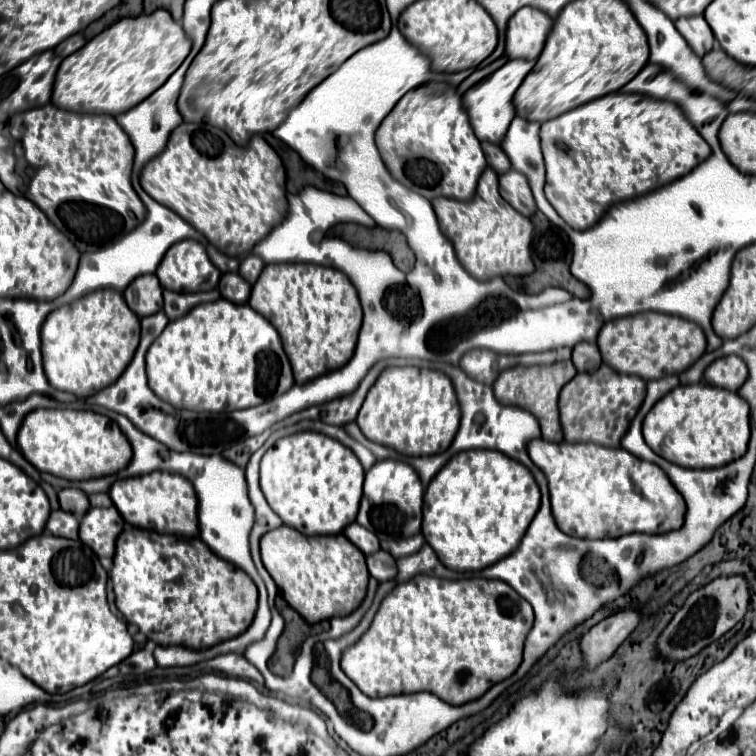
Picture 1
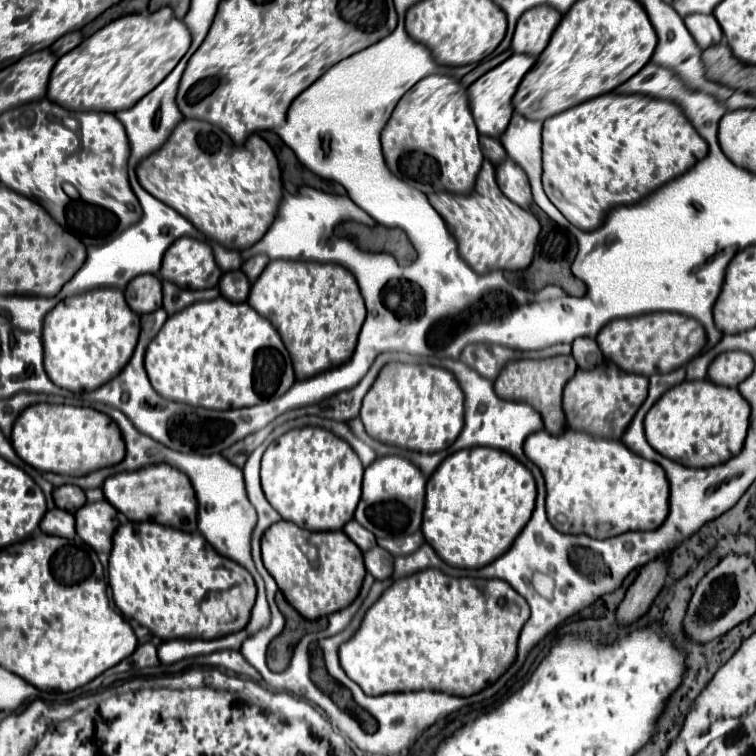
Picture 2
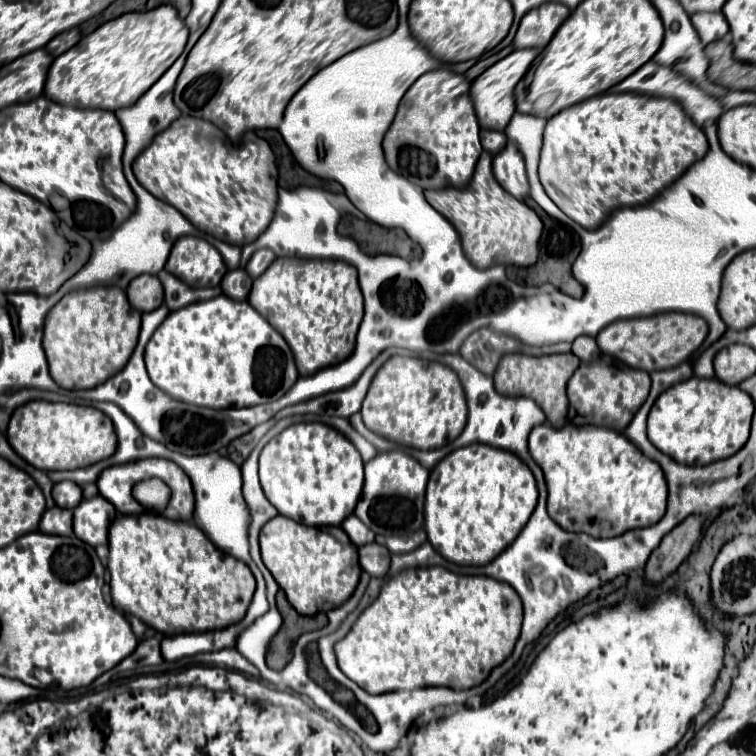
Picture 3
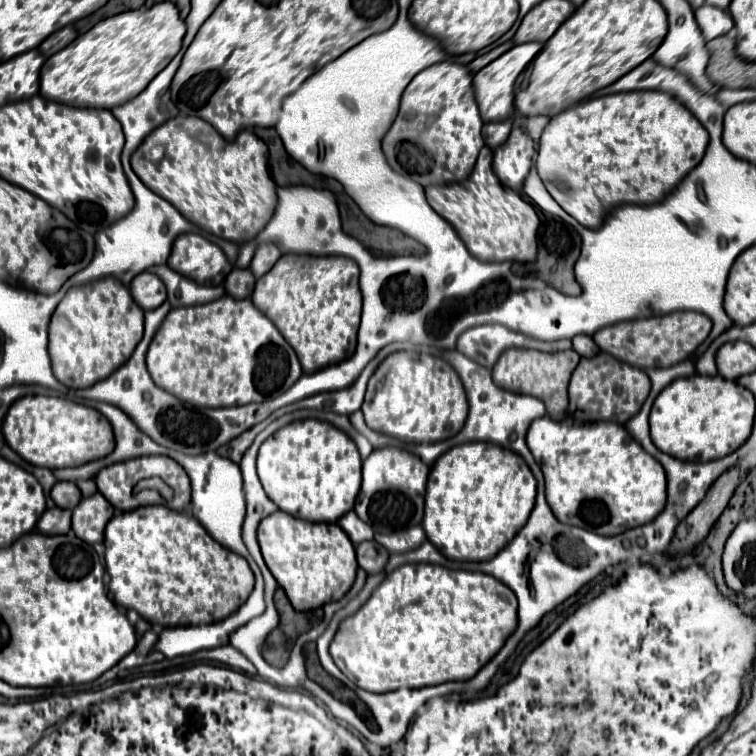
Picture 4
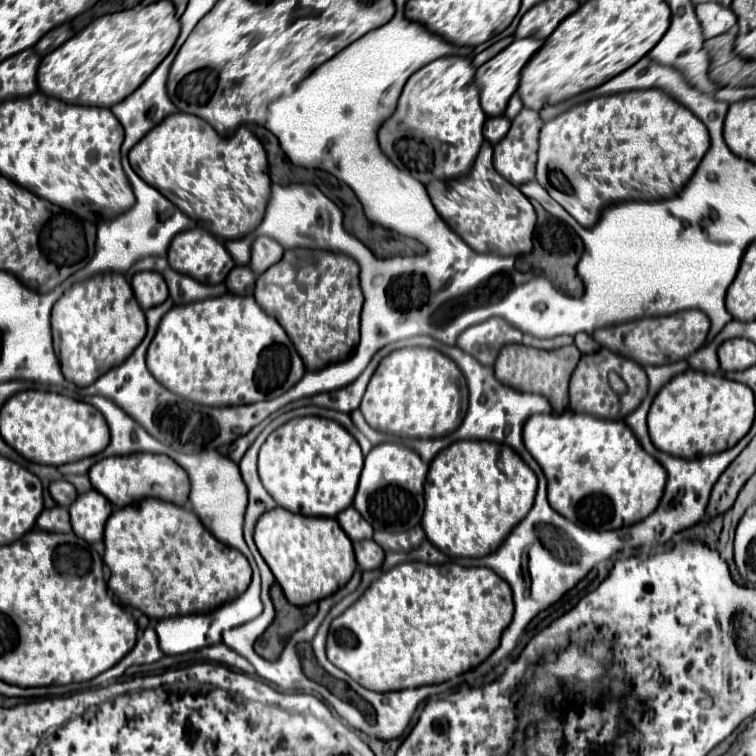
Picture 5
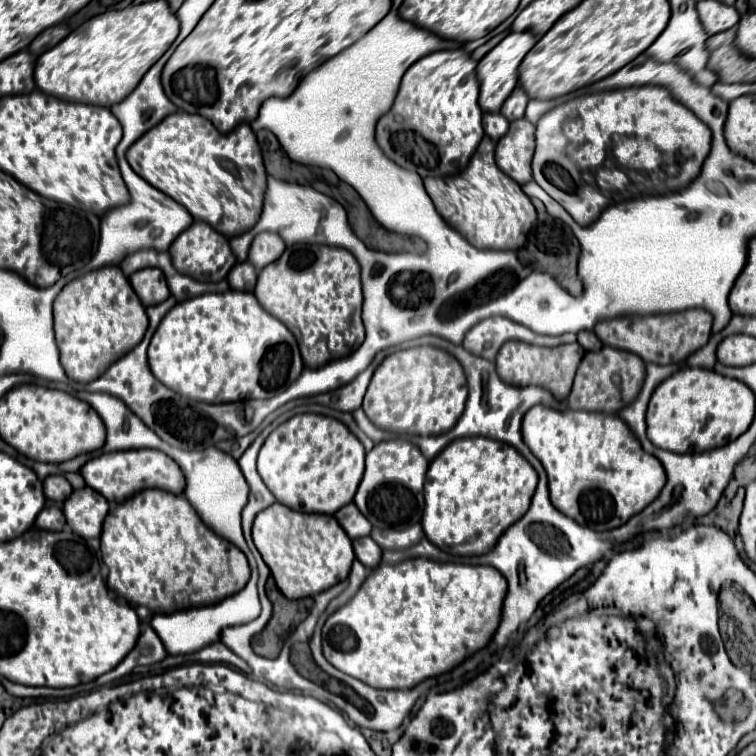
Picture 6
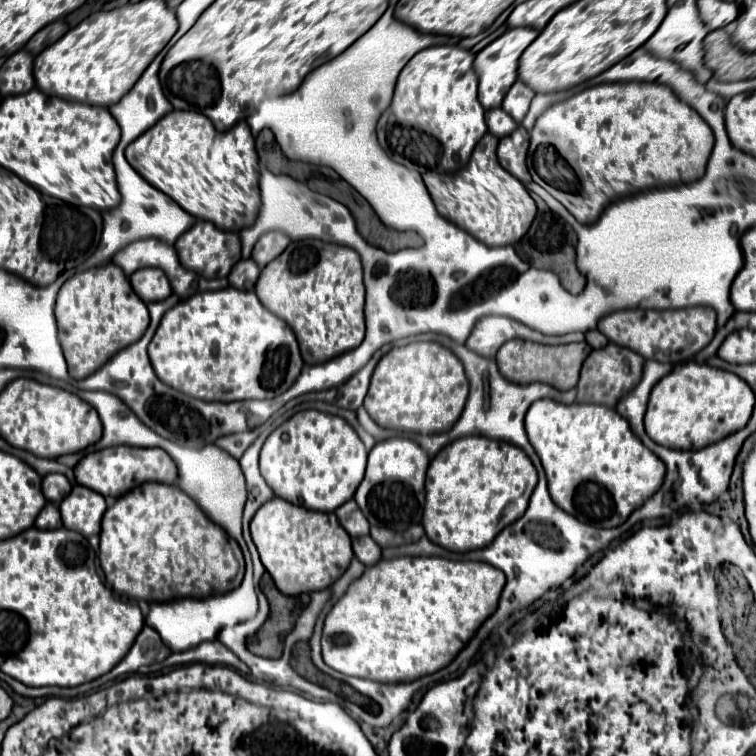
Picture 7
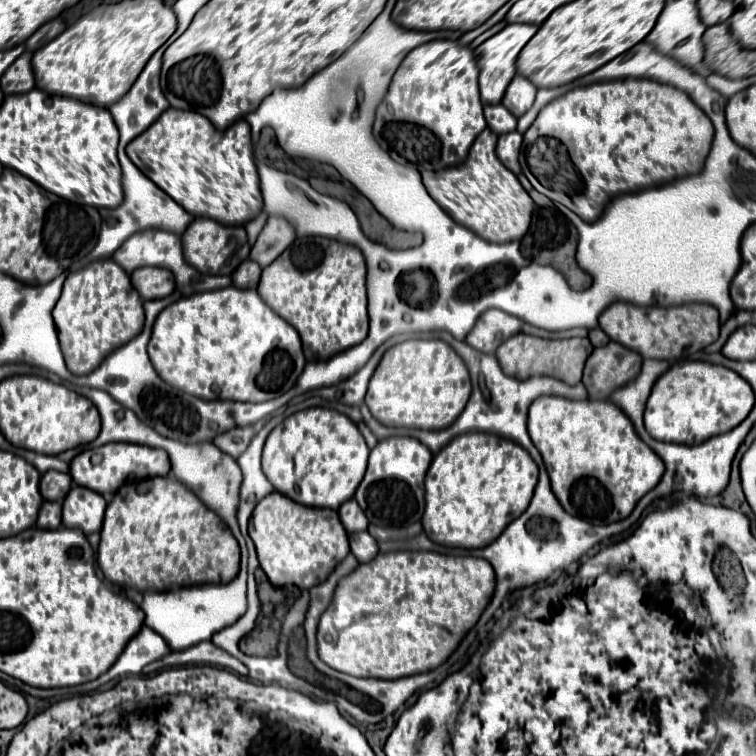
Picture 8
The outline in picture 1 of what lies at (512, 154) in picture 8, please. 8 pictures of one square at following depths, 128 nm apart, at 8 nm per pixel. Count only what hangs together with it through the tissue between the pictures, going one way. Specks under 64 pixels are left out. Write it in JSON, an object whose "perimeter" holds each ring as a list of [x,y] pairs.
{"perimeter":[[[516,170],[502,174],[500,176],[500,194],[522,216],[532,216],[536,212],[536,202],[532,198],[528,180],[524,174],[520,174]]]}

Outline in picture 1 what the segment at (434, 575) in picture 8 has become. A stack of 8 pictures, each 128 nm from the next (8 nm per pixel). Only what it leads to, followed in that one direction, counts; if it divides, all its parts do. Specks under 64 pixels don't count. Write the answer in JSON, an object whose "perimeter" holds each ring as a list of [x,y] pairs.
{"perimeter":[[[418,574],[410,582],[398,584],[382,600],[368,632],[344,652],[342,670],[370,698],[432,692],[452,706],[462,706],[480,698],[496,682],[506,680],[518,670],[522,662],[524,640],[532,624],[532,606],[502,580],[444,580],[428,574]]]}

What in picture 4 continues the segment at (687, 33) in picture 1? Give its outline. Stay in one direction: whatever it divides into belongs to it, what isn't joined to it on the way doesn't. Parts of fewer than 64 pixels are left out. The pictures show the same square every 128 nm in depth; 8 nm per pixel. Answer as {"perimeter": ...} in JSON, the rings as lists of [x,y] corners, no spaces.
{"perimeter":[[[702,6],[694,14],[696,14],[696,22],[698,22],[706,40],[714,40],[718,36],[724,36],[734,26],[732,16],[726,10],[720,10],[714,6]]]}

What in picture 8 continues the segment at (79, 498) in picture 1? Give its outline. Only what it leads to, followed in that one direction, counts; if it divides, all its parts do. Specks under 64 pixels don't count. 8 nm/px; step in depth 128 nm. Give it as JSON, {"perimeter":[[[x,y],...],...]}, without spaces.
{"perimeter":[[[50,470],[46,474],[42,474],[42,484],[40,484],[40,492],[44,496],[44,500],[54,500],[54,502],[62,502],[66,498],[66,494],[72,488],[72,478],[64,472],[56,472]]]}

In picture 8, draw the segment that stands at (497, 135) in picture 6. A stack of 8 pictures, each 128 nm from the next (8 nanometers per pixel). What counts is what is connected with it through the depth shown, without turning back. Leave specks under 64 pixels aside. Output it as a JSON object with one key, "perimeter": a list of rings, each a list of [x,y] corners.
{"perimeter":[[[502,104],[484,106],[484,116],[486,116],[488,128],[494,134],[506,134],[506,132],[516,130],[516,118]]]}

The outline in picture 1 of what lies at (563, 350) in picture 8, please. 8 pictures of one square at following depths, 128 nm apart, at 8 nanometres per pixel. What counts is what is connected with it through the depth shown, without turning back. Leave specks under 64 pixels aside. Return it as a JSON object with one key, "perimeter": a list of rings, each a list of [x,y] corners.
{"perimeter":[[[556,362],[550,366],[516,366],[516,368],[508,368],[504,370],[496,382],[494,382],[494,396],[500,404],[510,404],[510,406],[518,406],[528,410],[530,414],[536,416],[536,420],[540,422],[542,428],[542,438],[548,442],[562,442],[562,428],[560,428],[560,420],[558,420],[558,394],[562,390],[564,384],[568,384],[576,374],[574,364],[568,362]]]}

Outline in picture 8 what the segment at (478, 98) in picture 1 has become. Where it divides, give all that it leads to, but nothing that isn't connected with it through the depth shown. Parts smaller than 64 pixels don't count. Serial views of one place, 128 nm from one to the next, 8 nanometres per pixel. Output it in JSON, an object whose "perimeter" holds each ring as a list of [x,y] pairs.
{"perimeter":[[[508,24],[502,32],[498,32],[496,36],[488,38],[484,44],[480,44],[474,50],[476,56],[476,66],[480,70],[480,96],[484,104],[500,104],[504,90],[508,88],[510,80],[516,74],[516,58],[520,54],[520,50],[528,44],[528,40],[538,32],[538,26],[530,26],[530,24]]]}

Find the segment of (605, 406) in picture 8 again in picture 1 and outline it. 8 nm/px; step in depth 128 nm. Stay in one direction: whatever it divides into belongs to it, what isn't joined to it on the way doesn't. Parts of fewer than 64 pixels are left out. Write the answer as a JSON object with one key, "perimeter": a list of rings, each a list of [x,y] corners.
{"perimeter":[[[544,438],[532,440],[528,444],[528,454],[532,462],[542,468],[548,478],[552,514],[562,532],[576,538],[620,538],[622,534],[644,532],[644,534],[666,534],[670,530],[680,530],[684,524],[686,502],[682,494],[670,484],[668,476],[652,462],[640,460],[626,452],[624,448],[606,448],[598,444],[570,444],[570,442],[546,442]]]}

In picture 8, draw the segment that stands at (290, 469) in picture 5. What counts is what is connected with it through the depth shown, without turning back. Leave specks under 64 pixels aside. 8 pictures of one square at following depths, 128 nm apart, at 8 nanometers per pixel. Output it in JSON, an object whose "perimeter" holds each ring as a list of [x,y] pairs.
{"perimeter":[[[308,408],[292,414],[270,432],[262,450],[262,470],[276,492],[304,506],[332,508],[332,510],[338,510],[340,504],[344,504],[354,496],[358,484],[364,478],[366,462],[368,462],[368,446],[356,424],[348,416],[328,408]]]}

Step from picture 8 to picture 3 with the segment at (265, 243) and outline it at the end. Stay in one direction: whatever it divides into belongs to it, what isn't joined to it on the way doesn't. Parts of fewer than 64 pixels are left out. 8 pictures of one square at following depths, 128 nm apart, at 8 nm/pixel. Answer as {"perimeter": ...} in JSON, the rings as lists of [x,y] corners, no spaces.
{"perimeter":[[[256,250],[256,252],[252,254],[252,258],[250,258],[250,262],[246,264],[246,272],[248,272],[252,278],[258,278],[258,276],[272,264],[274,258],[276,258],[276,256],[274,256],[274,252],[270,252],[270,250]]]}

